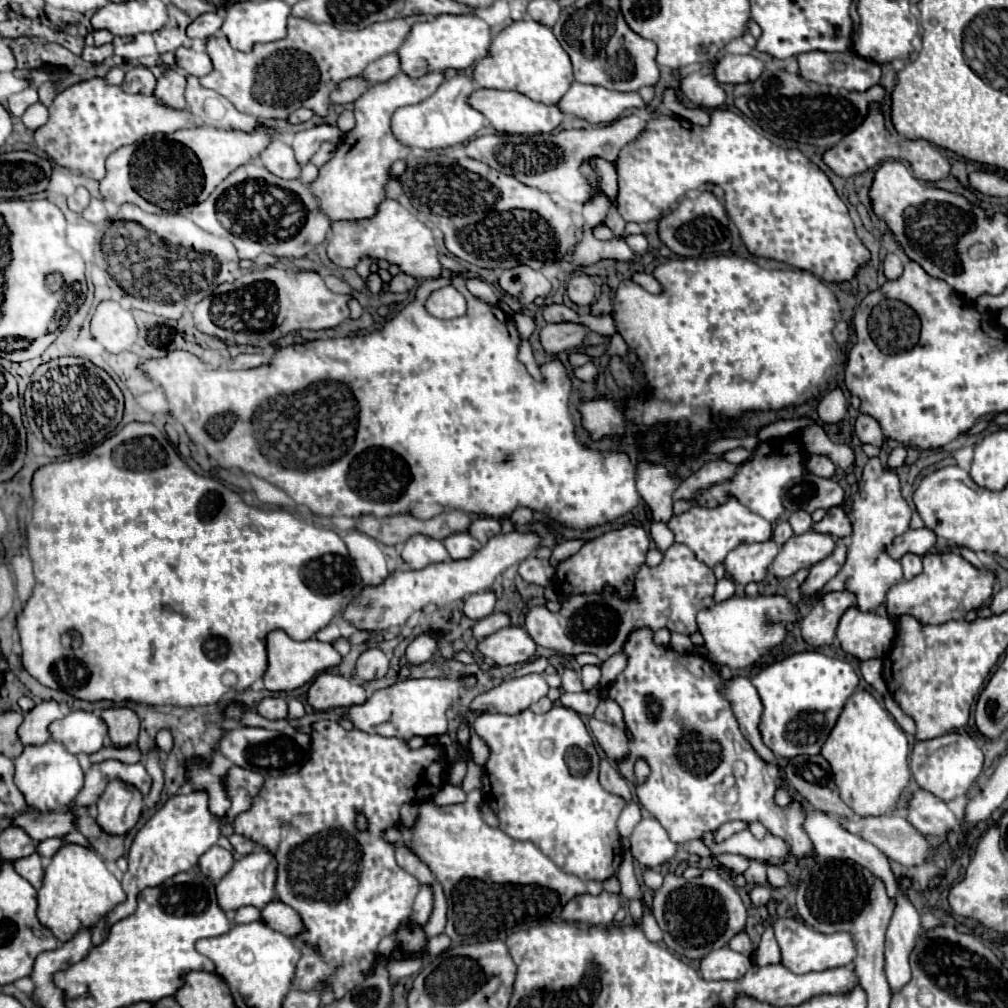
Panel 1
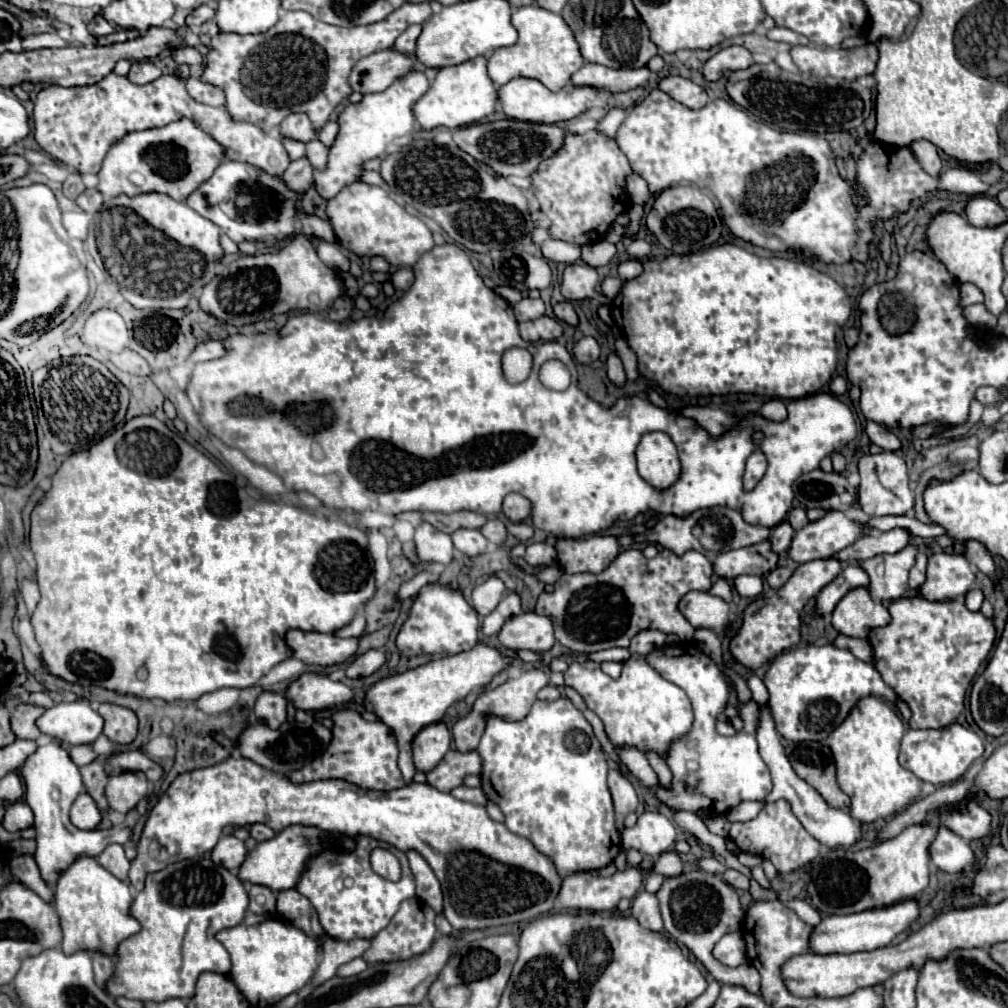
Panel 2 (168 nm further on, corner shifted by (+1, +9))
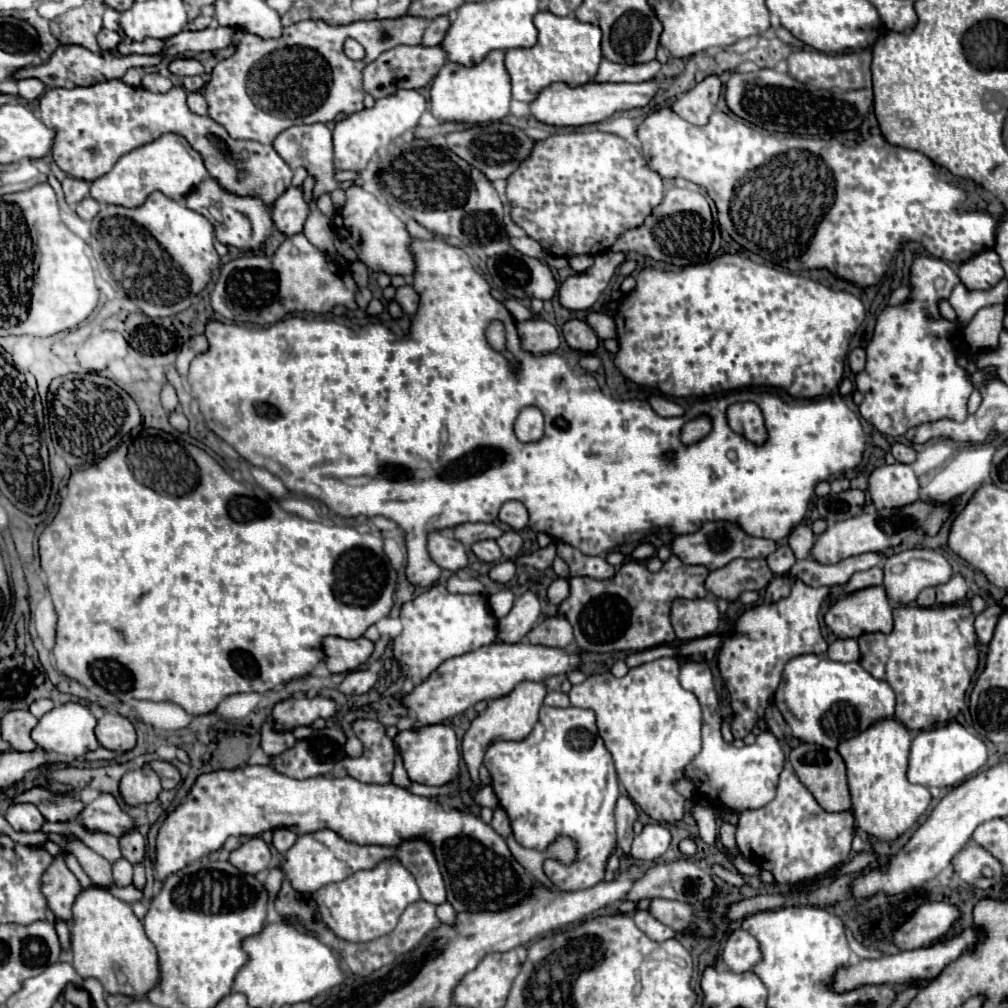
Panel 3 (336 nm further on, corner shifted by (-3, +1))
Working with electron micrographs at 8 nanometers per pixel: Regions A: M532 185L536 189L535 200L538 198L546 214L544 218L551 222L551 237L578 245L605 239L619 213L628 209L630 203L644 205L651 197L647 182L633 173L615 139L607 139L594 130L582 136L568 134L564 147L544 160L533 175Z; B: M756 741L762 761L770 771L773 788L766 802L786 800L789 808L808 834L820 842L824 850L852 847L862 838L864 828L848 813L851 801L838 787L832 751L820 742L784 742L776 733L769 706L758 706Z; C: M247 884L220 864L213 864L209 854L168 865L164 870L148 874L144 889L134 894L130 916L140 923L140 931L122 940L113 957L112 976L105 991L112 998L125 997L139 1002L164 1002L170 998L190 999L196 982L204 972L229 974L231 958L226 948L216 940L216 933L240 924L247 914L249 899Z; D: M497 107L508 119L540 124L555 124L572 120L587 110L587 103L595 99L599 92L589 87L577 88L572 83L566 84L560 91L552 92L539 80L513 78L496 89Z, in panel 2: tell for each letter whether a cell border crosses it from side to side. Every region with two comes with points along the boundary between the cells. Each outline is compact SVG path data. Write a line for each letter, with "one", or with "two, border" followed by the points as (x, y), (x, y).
A: two, border (632, 173), (629, 173), (624, 178), (624, 193), (630, 202)
B: two, border (784, 743), (784, 753), (793, 771), (810, 784), (832, 807), (838, 807), (847, 811)
C: one
D: one

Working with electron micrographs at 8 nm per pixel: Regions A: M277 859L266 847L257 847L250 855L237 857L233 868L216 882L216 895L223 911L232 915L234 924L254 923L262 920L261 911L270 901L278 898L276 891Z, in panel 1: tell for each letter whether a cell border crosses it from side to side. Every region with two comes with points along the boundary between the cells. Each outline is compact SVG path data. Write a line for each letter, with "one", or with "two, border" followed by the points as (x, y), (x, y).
A: two, border (262, 909), (252, 904), (246, 904), (232, 913)

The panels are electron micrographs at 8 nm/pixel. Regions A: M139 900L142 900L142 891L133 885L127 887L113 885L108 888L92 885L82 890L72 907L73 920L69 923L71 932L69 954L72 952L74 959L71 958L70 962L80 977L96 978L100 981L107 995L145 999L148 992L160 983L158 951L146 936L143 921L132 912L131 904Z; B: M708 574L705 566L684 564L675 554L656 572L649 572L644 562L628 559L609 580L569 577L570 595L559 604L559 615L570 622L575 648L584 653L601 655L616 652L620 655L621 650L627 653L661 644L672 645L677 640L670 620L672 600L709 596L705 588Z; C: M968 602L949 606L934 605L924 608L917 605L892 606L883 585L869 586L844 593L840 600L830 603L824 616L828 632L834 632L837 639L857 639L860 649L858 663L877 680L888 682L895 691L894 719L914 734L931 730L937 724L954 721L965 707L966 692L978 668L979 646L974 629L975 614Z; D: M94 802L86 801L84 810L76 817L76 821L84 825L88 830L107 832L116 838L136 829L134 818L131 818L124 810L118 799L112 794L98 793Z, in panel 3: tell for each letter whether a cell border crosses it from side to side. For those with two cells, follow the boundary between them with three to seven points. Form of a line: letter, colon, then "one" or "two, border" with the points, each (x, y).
A: two, border (108, 888), (116, 897), (130, 905)
B: one
C: two, border (893, 606), (892, 628), (888, 633), (870, 631), (861, 634), (857, 639)
D: one

